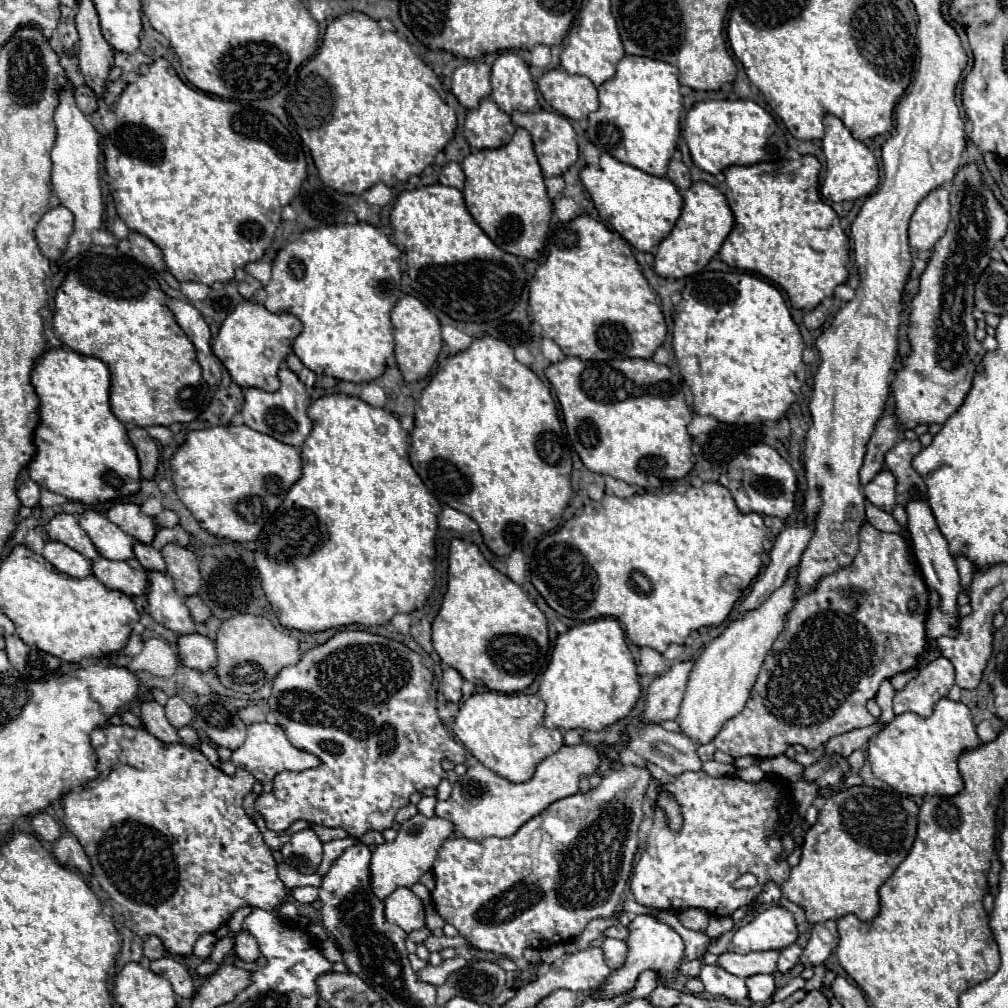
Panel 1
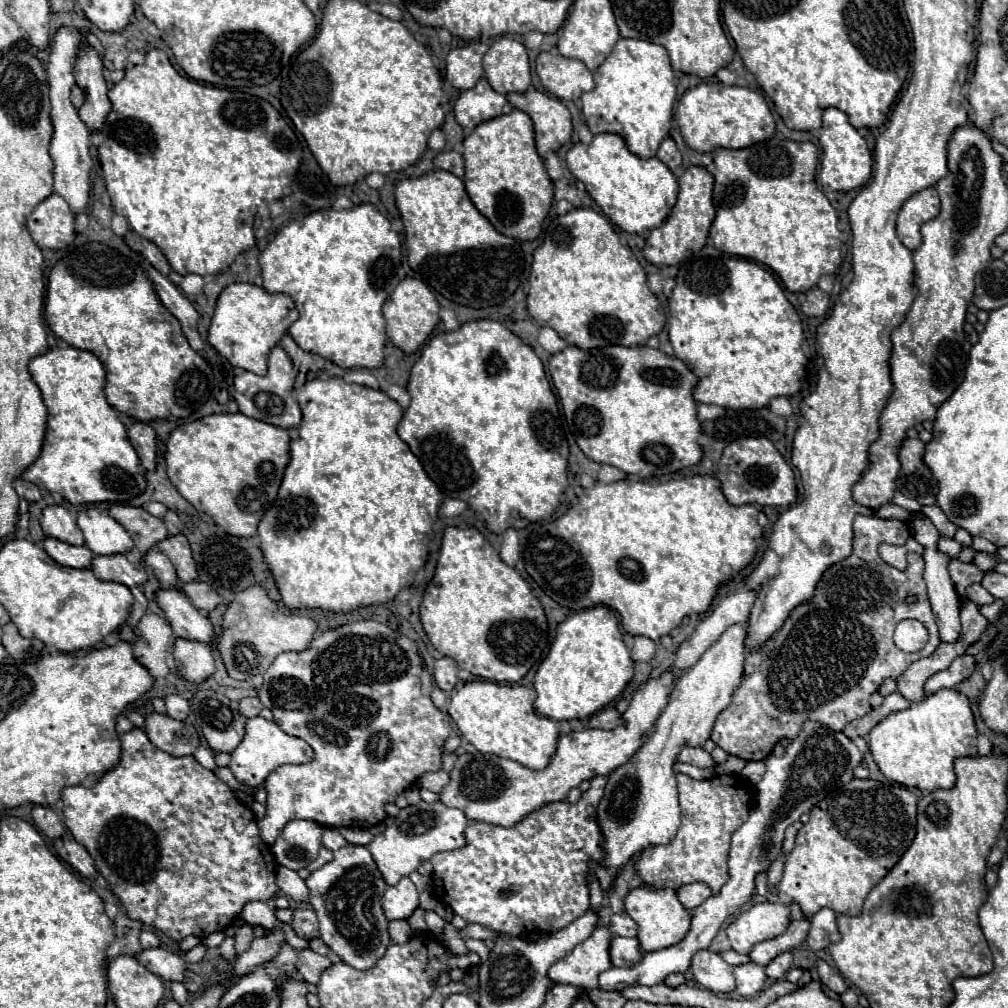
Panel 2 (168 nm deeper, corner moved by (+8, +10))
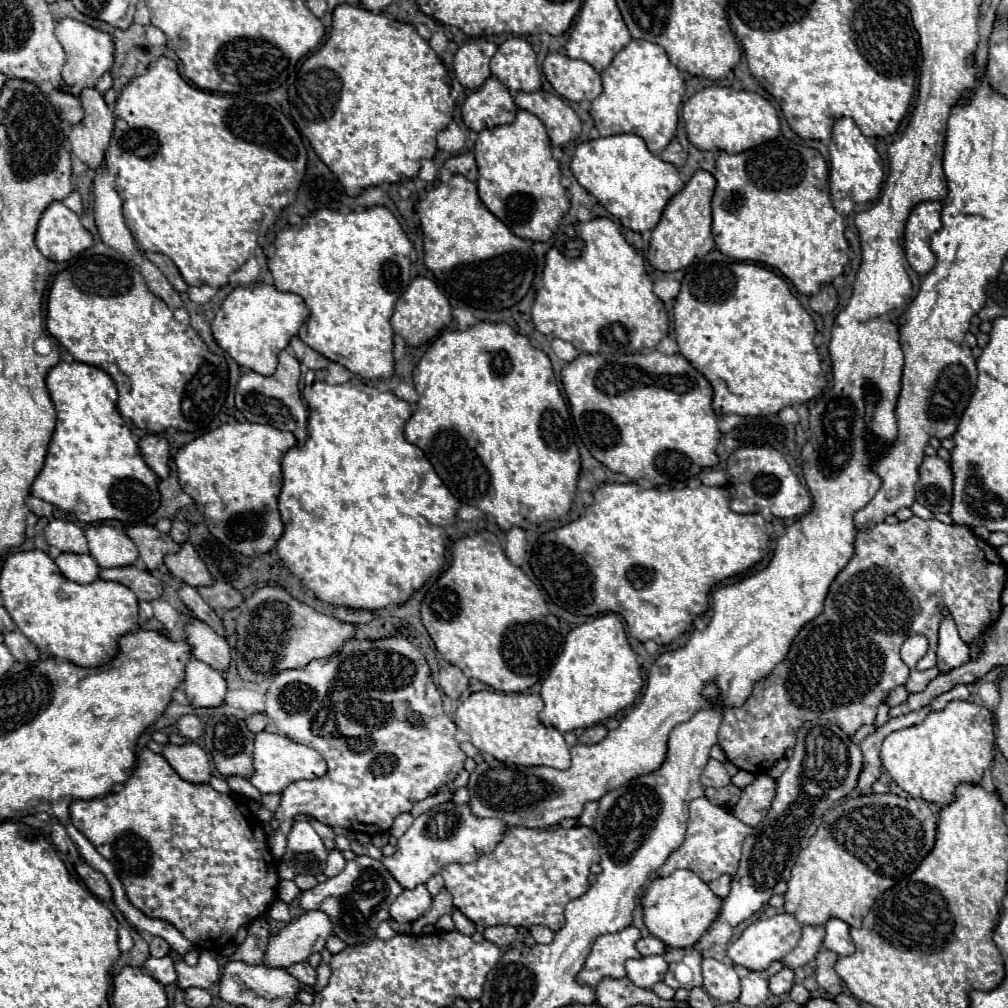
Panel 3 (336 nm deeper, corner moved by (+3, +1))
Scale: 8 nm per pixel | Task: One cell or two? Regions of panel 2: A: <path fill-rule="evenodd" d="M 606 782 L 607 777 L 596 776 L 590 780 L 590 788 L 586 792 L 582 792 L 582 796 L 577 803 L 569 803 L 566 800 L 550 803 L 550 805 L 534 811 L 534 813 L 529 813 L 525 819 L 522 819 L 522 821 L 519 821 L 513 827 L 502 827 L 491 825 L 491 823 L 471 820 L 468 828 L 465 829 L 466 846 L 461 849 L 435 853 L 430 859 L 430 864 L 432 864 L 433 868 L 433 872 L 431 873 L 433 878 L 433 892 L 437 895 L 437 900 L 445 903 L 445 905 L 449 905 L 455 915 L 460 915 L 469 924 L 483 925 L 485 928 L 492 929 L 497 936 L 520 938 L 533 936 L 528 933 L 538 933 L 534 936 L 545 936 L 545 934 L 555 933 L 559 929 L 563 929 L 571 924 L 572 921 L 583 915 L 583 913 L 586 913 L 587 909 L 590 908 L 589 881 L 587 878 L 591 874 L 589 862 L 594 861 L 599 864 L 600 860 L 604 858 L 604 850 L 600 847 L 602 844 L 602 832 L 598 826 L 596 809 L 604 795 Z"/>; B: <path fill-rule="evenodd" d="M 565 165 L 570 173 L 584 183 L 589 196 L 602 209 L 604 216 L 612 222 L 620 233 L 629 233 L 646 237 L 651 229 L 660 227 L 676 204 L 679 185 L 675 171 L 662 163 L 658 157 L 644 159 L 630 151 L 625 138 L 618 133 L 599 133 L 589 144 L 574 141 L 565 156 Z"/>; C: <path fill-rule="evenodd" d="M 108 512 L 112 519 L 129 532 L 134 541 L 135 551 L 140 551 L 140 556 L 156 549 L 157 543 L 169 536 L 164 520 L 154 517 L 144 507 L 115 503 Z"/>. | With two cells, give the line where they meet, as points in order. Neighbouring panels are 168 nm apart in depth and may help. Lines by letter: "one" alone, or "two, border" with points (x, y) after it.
A: one
B: one
C: one

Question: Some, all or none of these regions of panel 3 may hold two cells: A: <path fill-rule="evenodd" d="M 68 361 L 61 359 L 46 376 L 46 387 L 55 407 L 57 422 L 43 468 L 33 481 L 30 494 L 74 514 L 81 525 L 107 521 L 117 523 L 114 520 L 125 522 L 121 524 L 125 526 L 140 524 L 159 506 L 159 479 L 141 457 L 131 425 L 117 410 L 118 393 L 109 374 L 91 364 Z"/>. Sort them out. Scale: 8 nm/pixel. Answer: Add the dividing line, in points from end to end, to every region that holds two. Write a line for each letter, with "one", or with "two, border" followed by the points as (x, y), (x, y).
A: one

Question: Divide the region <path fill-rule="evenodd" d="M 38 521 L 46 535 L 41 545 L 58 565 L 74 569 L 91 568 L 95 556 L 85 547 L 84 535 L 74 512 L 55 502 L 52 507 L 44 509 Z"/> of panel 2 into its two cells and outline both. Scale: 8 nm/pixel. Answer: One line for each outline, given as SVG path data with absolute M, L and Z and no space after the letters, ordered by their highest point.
M58 502L52 507L46 507L38 521L46 538L60 539L70 545L85 545L84 535L77 525L75 513Z
M53 537L45 538L41 545L44 551L62 567L88 569L91 568L91 563L95 557L85 545L70 545L70 543L65 543L60 539L53 539Z

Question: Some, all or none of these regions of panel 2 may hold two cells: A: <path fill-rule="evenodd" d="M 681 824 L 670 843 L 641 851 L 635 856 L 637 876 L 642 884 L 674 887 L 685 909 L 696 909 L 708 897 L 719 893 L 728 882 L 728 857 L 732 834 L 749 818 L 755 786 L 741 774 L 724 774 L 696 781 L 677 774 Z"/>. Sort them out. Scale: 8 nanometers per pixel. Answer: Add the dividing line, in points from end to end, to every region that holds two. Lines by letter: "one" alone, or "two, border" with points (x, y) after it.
A: two, border (677, 890), (682, 884), (703, 881), (712, 894)

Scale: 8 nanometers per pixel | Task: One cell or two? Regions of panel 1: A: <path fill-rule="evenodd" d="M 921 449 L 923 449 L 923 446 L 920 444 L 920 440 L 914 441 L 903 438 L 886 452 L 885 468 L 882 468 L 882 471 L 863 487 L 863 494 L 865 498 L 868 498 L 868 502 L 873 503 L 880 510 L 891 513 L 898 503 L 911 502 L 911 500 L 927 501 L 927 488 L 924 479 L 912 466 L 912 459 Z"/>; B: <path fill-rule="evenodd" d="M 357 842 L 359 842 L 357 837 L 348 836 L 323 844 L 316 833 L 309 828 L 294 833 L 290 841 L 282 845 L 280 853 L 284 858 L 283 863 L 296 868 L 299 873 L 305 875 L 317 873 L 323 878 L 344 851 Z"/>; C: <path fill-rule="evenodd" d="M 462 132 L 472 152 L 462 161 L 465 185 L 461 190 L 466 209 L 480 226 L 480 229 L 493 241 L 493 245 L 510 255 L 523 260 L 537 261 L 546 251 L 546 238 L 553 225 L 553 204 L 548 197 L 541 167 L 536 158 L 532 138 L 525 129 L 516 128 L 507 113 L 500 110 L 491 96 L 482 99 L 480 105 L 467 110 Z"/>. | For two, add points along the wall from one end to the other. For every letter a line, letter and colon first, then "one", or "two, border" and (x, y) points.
A: two, border (885, 468), (895, 478), (895, 491), (898, 502)
B: two, border (323, 844), (322, 858), (315, 872)
C: two, border (517, 128), (506, 144), (497, 148), (482, 148), (472, 151)

